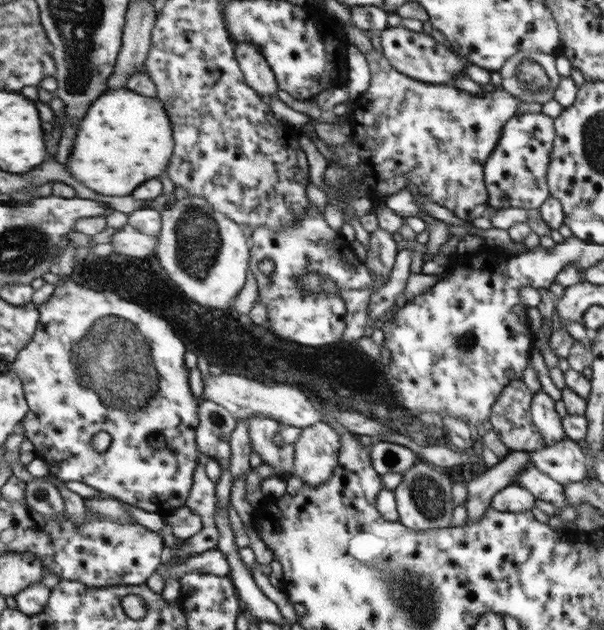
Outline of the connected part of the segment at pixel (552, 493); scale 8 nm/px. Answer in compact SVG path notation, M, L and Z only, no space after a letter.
M528 465L526 469L522 469L515 477L514 484L526 488L536 499L552 502L558 508L558 513L570 505L566 502L563 485L540 472L535 466Z

